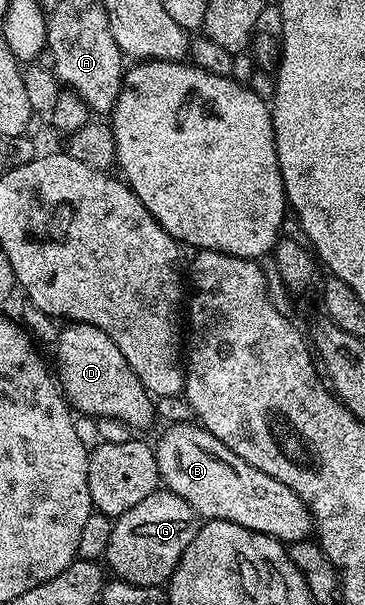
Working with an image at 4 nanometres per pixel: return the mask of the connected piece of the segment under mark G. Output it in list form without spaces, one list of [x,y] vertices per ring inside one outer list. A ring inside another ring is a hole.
[[[160,489],[112,523],[106,563],[109,571],[111,566],[111,575],[135,586],[162,588],[177,569],[185,549],[189,549],[189,541],[199,532],[201,519],[177,493]]]

